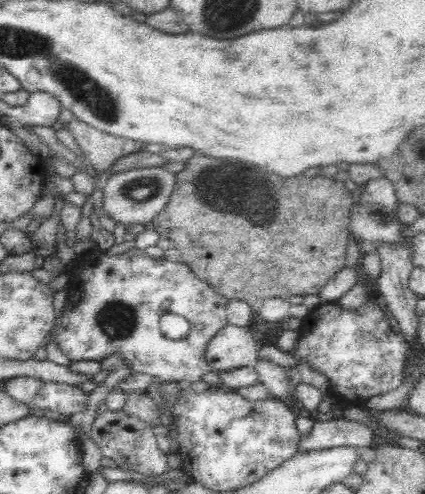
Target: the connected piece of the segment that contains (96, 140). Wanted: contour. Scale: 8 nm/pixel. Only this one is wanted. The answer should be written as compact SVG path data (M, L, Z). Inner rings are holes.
M75 118L67 125L68 130L79 145L79 149L81 149L83 158L87 159L97 170L103 172L107 172L107 168L113 165L115 160L138 152L146 146L141 142L122 139L98 131Z

